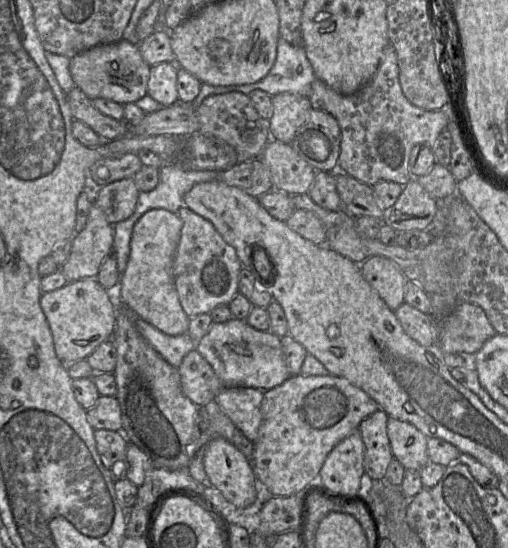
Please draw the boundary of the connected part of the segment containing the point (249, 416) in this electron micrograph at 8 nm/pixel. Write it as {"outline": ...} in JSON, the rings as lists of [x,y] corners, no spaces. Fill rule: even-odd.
{"outline":[[[223,386],[215,399],[222,412],[251,442],[258,437],[263,395],[256,388]]]}

